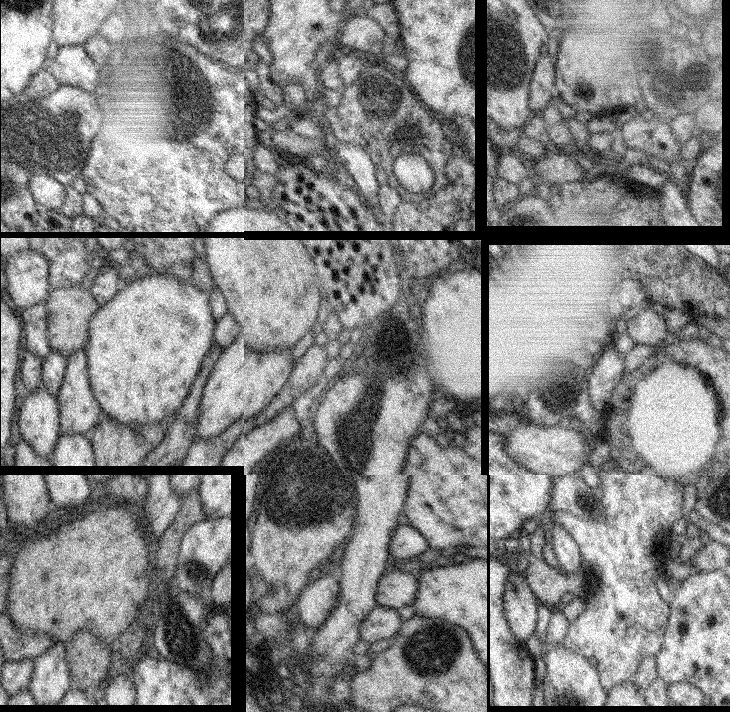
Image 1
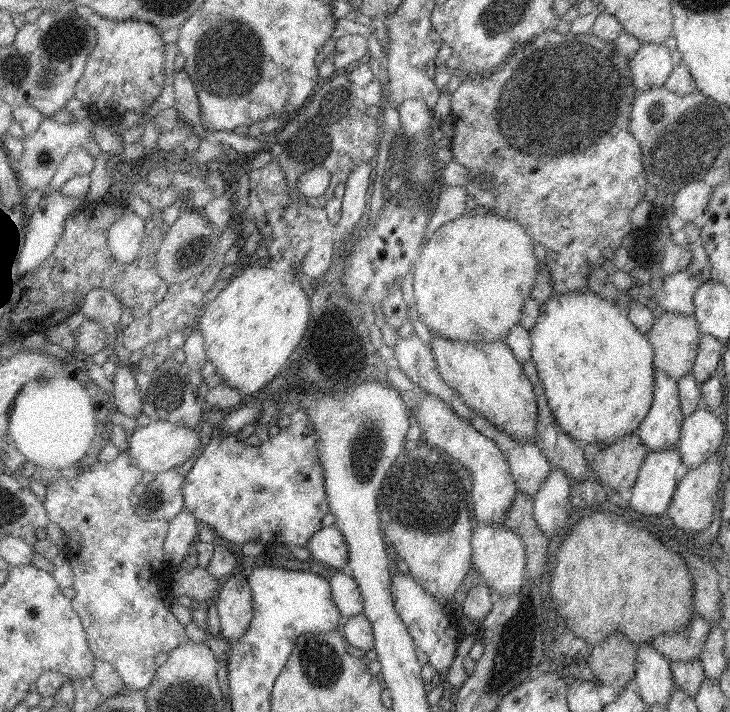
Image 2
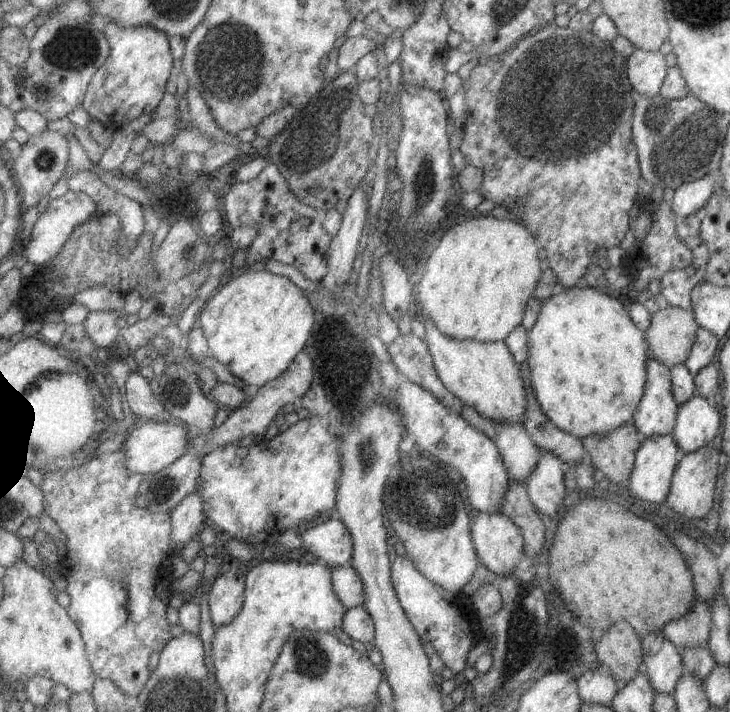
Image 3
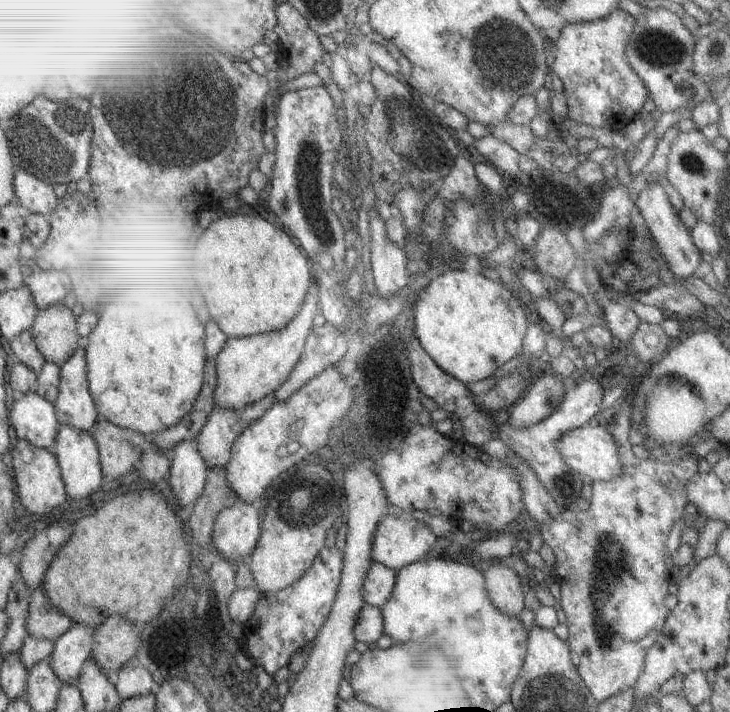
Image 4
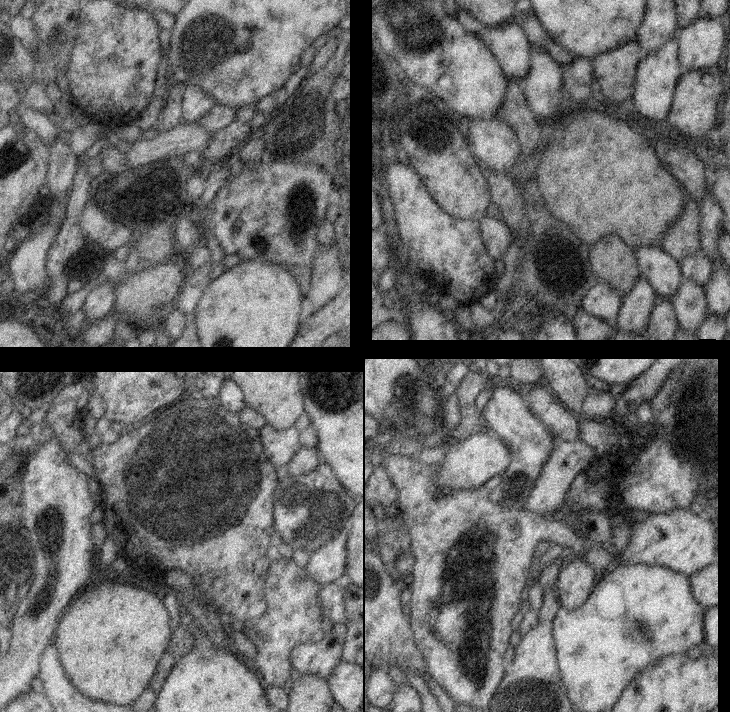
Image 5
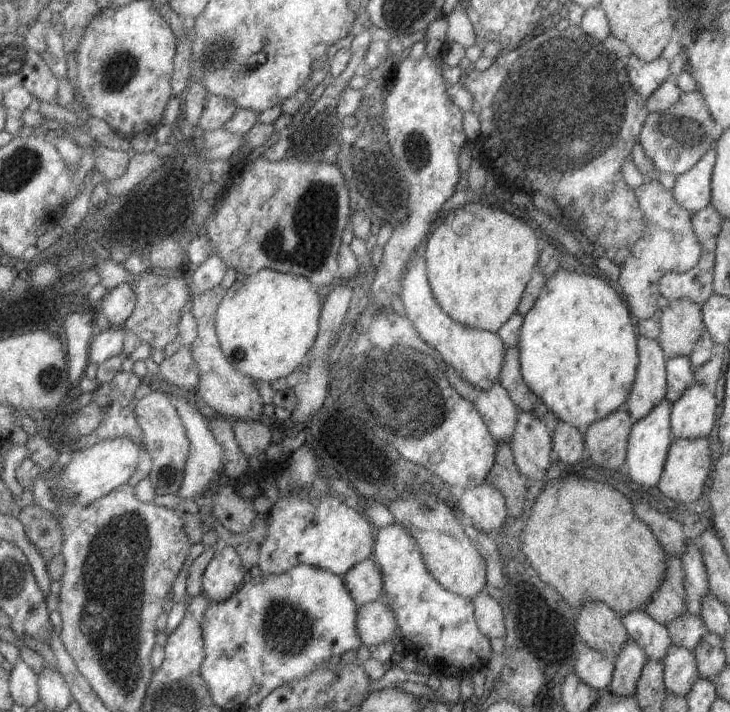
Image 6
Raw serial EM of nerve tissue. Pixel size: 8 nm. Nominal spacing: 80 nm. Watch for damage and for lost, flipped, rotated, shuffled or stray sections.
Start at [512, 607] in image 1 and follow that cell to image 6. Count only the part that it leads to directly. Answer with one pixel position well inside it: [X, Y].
[221, 579]

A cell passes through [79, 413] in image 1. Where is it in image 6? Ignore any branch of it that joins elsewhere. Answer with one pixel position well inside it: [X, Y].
[648, 390]

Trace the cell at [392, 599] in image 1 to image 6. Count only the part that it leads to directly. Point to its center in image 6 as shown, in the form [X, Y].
[364, 583]

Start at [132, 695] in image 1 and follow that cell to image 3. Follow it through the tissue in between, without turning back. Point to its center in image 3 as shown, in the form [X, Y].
[596, 686]

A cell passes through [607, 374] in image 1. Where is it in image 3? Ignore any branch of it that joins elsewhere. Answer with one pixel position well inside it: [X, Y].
[140, 402]

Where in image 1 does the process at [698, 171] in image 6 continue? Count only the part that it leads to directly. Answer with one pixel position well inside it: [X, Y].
[48, 192]

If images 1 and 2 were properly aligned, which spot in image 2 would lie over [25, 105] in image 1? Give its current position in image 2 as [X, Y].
[700, 104]

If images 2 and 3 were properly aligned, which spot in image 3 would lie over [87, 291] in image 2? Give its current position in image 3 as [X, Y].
[91, 286]

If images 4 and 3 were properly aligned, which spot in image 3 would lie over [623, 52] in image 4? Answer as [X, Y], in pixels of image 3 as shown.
[106, 52]

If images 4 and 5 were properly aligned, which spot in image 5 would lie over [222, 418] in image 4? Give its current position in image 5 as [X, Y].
[514, 45]

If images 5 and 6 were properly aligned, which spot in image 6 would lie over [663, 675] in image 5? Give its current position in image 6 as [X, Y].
[311, 672]

